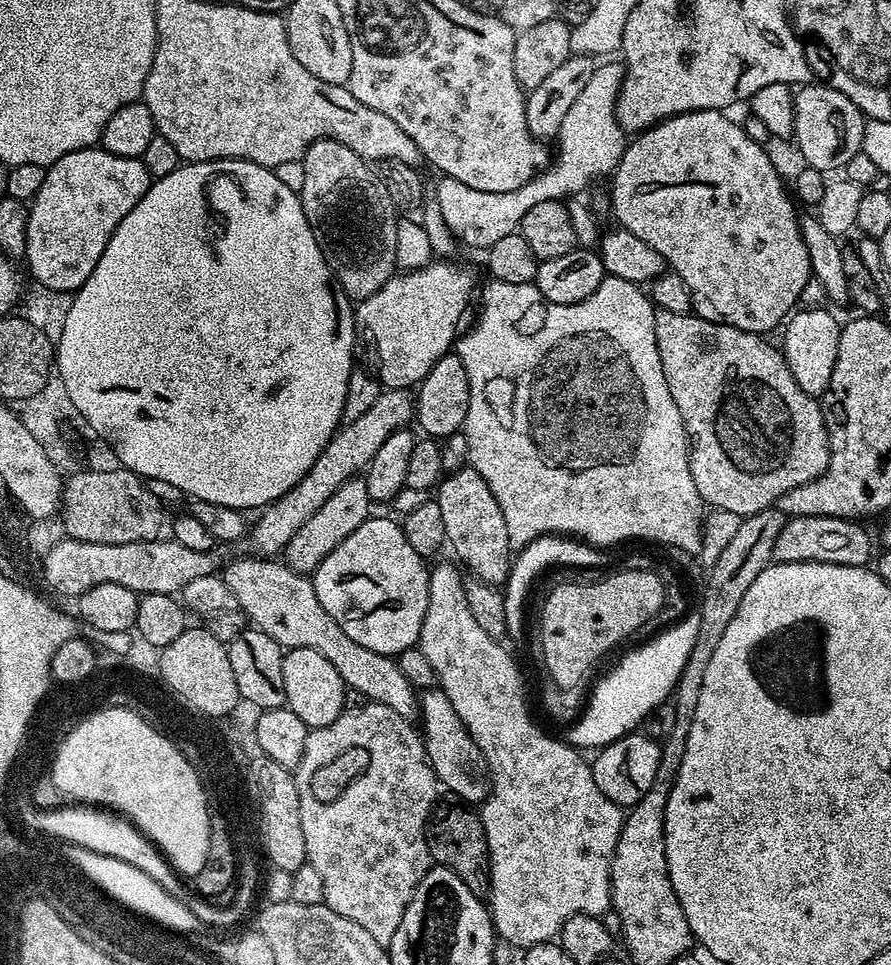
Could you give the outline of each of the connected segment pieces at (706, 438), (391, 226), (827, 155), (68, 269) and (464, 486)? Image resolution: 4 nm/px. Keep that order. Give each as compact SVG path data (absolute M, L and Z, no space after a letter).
M656 308L654 318L654 338L658 346L658 358L662 358L662 374L666 374L666 386L670 386L670 395L674 397L674 406L678 406L678 414L682 414L684 429L688 435L688 457L690 472L694 484L698 486L698 494L709 509L738 514L742 518L750 514L758 514L758 510L773 507L790 490L818 478L828 469L830 462L830 442L824 421L824 410L821 401L815 396L806 394L798 382L794 382L794 374L790 374L790 366L786 362L783 351L776 348L763 335L738 330L729 324L719 324L703 320L692 312L674 314L673 311Z
M315 140L304 151L300 173L300 201L302 210L314 230L314 238L330 266L333 277L348 299L359 302L378 294L391 276L397 275L394 242L398 211L384 184L383 175L375 172L369 161L362 159L350 146L342 146L337 140Z
M824 82L811 83L805 88L797 87L794 92L794 141L800 147L800 156L807 167L816 168L823 174L839 173L846 162L850 162L850 158L854 158L854 154L861 152L864 147L866 117L858 110L858 106L854 106L854 102L850 102L850 98L846 98L846 94Z
M102 146L83 148L77 152L58 158L58 162L48 165L42 190L30 202L28 225L26 226L26 250L23 259L28 260L28 268L41 289L75 293L90 278L102 250L110 242L118 222L138 206L142 194L146 194L150 177L143 159L135 156L110 154Z
M470 466L463 467L457 472L449 471L434 492L434 499L442 510L442 523L446 525L447 547L456 551L455 559L465 569L468 567L475 579L483 584L503 586L512 573L514 550L510 546L510 534L506 534L506 518L502 518L502 506L498 506L498 498L490 494L486 478L482 478L482 474Z

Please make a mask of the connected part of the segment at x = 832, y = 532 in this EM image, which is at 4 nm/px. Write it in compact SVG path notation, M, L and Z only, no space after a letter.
M793 516L785 519L782 534L778 534L778 542L774 542L773 561L778 564L826 562L859 568L871 565L874 536L862 525L863 523L855 520L843 520L833 516Z

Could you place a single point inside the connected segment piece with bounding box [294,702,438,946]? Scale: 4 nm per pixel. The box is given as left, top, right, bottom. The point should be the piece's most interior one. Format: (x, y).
(371, 862)

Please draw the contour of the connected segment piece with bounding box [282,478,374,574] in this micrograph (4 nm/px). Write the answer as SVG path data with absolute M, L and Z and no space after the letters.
M353 478L342 482L342 486L334 490L334 494L330 494L330 502L326 502L322 510L314 510L314 514L306 518L298 534L290 538L290 542L284 547L282 553L283 563L298 573L315 572L316 567L326 558L326 554L330 554L330 550L346 542L346 538L350 538L350 534L354 534L354 530L358 530L362 522L370 519L370 513L373 511L371 508L374 508L374 502L366 490L366 482L363 478Z

